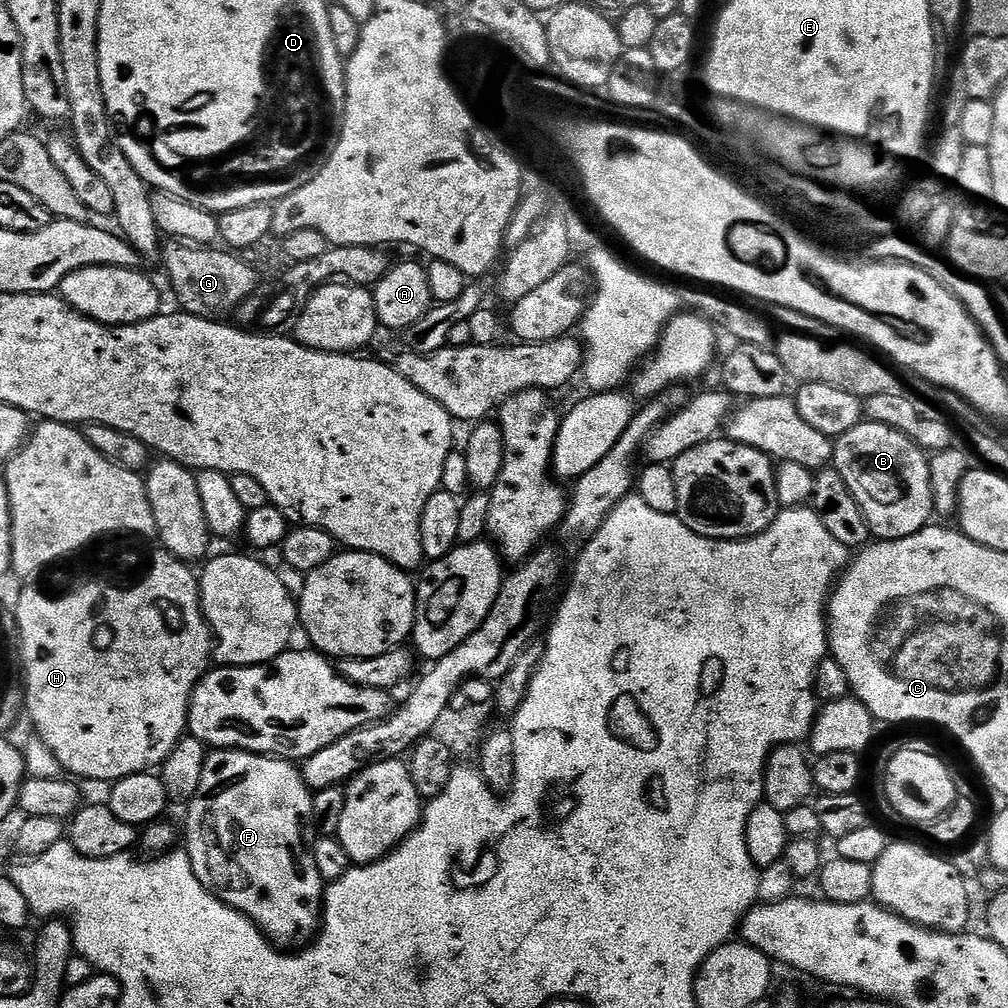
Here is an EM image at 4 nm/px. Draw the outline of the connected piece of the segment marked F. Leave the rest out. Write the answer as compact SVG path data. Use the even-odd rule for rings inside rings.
M226 748L205 755L196 792L186 804L188 817L184 820L184 832L182 828L182 844L198 882L222 903L252 920L280 950L311 941L322 918L322 881L306 851L304 832L300 829L300 823L311 813L312 798L313 793L305 786L293 761Z

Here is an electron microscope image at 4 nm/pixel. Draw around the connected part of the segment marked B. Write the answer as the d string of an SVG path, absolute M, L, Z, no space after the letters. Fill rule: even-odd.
M869 420L861 421L858 426L835 437L833 441L833 467L846 482L851 496L862 512L871 537L876 540L897 540L908 537L929 523L928 515L933 515L934 509L928 461L929 457L900 431Z

